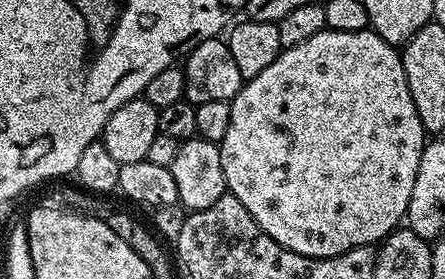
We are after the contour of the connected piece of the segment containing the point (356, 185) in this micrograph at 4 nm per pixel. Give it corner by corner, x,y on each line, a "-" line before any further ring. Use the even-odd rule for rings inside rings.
328,29
317,33
317,37
309,37
309,41
301,41
301,45
288,47
279,52
269,69
246,80
243,88
230,100
230,105
229,129
218,144
227,190
237,197
237,201
241,201
241,205
245,205
245,209
249,209
253,221
257,221
257,225
261,225
261,229
265,229
273,241
305,257
328,259
349,249
378,244
404,222
409,197
413,193
413,181
417,181
417,165
421,165
425,132
421,117
417,117
417,105
413,105
413,93
409,93
403,56
377,32
368,29
357,33
341,33

